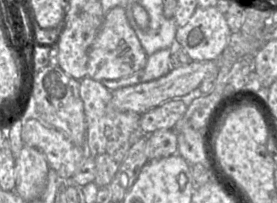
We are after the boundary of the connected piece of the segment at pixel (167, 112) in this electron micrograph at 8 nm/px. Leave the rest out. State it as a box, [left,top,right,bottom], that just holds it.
[140,88,203,135]

